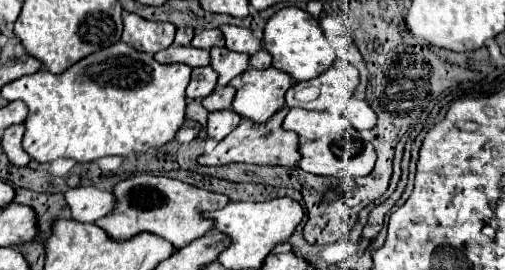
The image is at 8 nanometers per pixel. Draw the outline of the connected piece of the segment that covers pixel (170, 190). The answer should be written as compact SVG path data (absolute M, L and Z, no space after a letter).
M139 174L119 182L113 188L113 194L117 196L115 212L99 220L97 224L99 228L103 228L115 240L127 240L139 232L151 232L165 238L175 248L185 248L193 240L213 232L215 220L205 218L203 214L219 210L225 204L229 204L229 198L225 194L199 190L181 180L173 180L167 176L151 176L151 174Z

